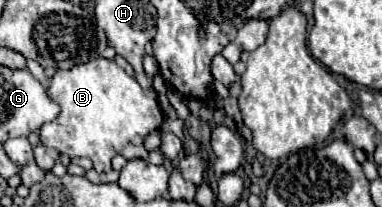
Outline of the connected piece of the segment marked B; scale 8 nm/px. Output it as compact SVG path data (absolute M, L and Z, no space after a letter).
M97 57L93 61L75 65L73 69L57 69L49 87L47 87L51 99L55 103L59 103L61 107L61 115L51 121L45 123L41 127L41 143L47 147L57 149L59 153L69 155L71 159L75 157L87 157L93 161L93 167L97 173L103 171L111 171L111 159L113 155L121 153L121 149L127 143L133 145L143 145L143 139L161 127L163 123L163 115L161 115L161 107L157 101L157 93L153 89L143 89L135 77L127 75L125 69L121 69L119 65L115 65L115 61L109 61L105 57Z

